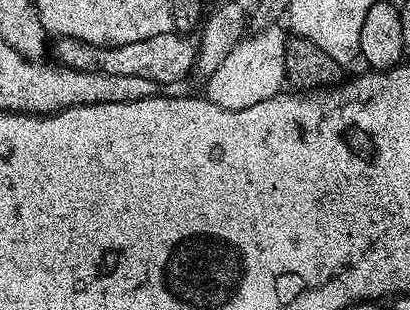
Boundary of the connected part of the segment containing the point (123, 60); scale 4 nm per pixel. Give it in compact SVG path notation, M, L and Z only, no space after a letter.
M166 31L147 37L144 41L127 41L123 45L92 45L79 39L59 37L52 42L51 53L57 56L56 64L66 69L74 69L80 73L143 75L143 79L151 79L158 87L165 87L183 80L189 72L194 72L197 64L197 41L192 36L176 31Z

